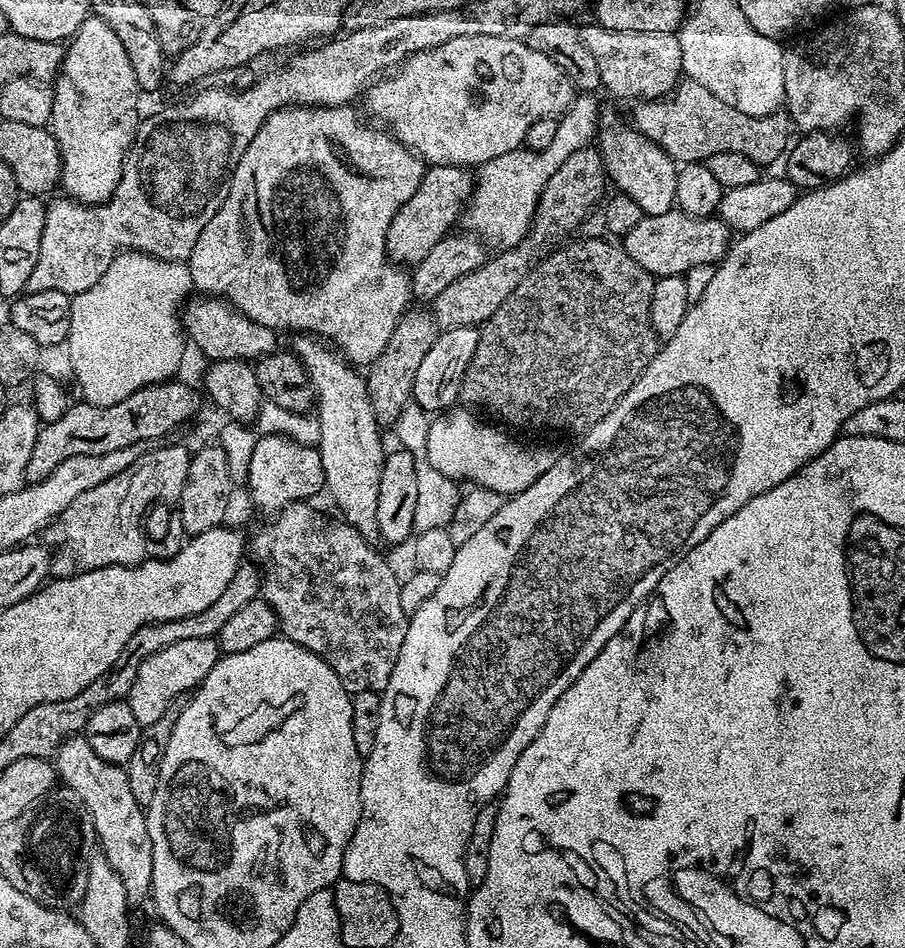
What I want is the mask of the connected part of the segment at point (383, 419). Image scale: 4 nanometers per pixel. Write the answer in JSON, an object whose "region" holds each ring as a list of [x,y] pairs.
{"region":[[[415,306],[409,307],[396,323],[394,334],[390,334],[390,342],[386,342],[386,350],[378,354],[378,358],[367,367],[365,380],[367,392],[370,394],[372,410],[376,420],[382,426],[393,425],[405,406],[411,401],[414,377],[418,372],[422,358],[426,358],[430,346],[434,346],[438,335],[438,325],[431,313]]]}

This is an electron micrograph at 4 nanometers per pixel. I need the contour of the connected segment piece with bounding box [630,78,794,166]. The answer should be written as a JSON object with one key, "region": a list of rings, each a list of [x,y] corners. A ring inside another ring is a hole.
{"region":[[[684,78],[680,83],[657,100],[642,100],[635,105],[631,123],[652,143],[660,145],[662,151],[672,160],[680,164],[698,164],[707,162],[710,154],[742,154],[742,158],[750,158],[750,162],[767,166],[787,153],[793,139],[794,125],[788,118],[787,111],[781,110],[769,116],[751,116],[742,114],[742,110],[734,110],[734,106],[726,106],[722,98],[714,98],[706,86],[698,86],[698,82]]]}

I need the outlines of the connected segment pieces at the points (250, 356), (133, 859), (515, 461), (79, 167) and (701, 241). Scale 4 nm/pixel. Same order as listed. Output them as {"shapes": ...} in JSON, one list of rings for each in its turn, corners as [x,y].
{"shapes":[[[[201,295],[200,300],[189,299],[182,309],[182,328],[187,339],[196,343],[202,355],[214,360],[246,360],[255,362],[260,357],[277,351],[277,329],[262,326],[246,314],[242,314],[234,305],[219,296]]],[[[83,734],[69,736],[60,743],[54,757],[54,767],[62,784],[64,780],[63,787],[73,792],[92,819],[92,830],[99,849],[110,866],[114,866],[118,878],[122,878],[129,901],[147,901],[152,887],[150,830],[145,809],[136,803],[130,791],[127,771],[121,765],[98,758],[98,754],[94,754],[94,746],[90,746]]],[[[456,406],[431,421],[430,463],[434,470],[438,470],[438,474],[446,474],[446,478],[457,482],[472,480],[468,482],[475,487],[494,490],[507,498],[518,495],[538,482],[538,478],[542,478],[542,474],[546,474],[546,470],[554,466],[557,449],[543,448],[540,444],[523,444],[522,441],[507,436],[503,427],[491,428],[476,420],[475,415],[477,413],[467,407]]],[[[88,15],[76,35],[67,41],[64,61],[60,63],[60,73],[56,75],[52,93],[54,110],[50,131],[60,147],[60,184],[73,200],[82,204],[105,204],[122,178],[124,157],[128,154],[136,131],[140,129],[142,93],[138,78],[134,78],[134,66],[130,66],[126,49],[122,47],[118,34],[114,34],[114,30],[110,30],[102,18]]],[[[679,210],[653,216],[643,215],[629,233],[622,237],[622,247],[642,270],[654,278],[684,276],[691,268],[715,266],[724,259],[734,240],[734,232],[715,215],[688,216]]]]}

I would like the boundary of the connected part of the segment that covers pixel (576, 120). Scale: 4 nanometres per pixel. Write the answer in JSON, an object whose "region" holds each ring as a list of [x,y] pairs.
{"region":[[[580,94],[572,101],[572,107],[559,117],[558,134],[554,142],[540,152],[531,152],[523,146],[510,154],[502,154],[490,162],[479,165],[474,176],[474,191],[462,220],[468,223],[467,231],[475,234],[489,249],[505,250],[514,247],[532,226],[538,206],[538,198],[554,170],[578,150],[589,147],[597,135],[597,123],[601,107],[596,106],[597,97]]]}

